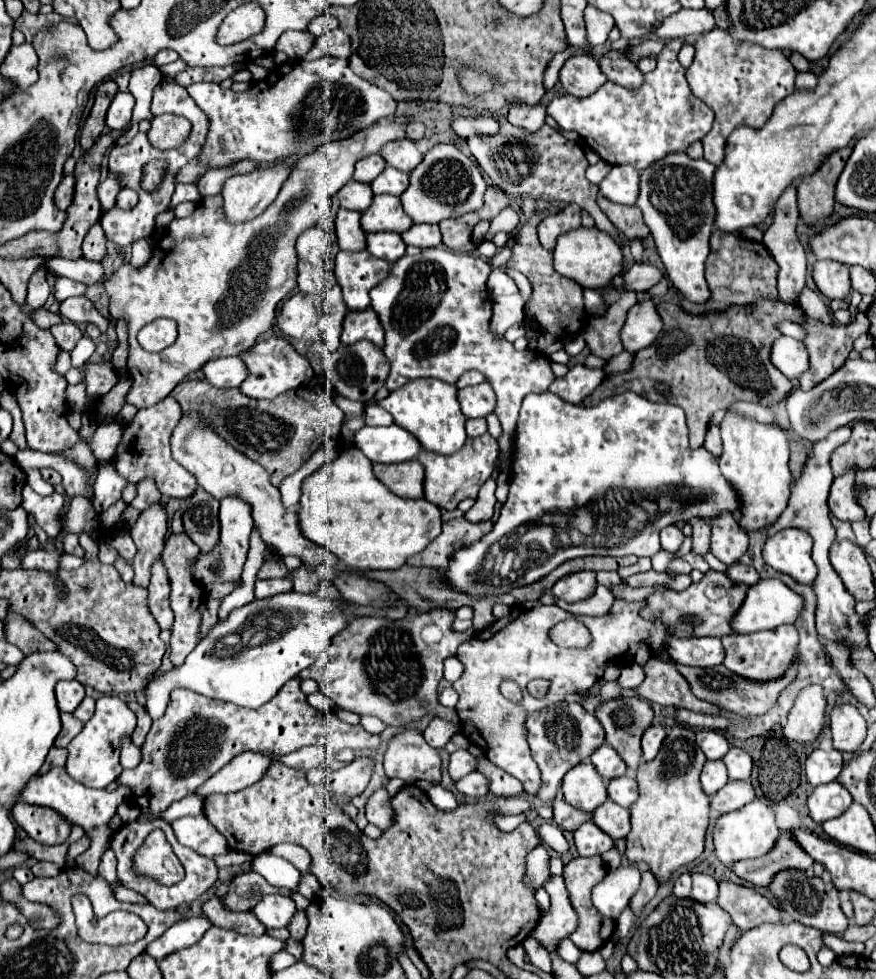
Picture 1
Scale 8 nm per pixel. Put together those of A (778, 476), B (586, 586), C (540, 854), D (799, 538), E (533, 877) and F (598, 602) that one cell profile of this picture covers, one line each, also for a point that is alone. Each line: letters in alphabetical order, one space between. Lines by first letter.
A
B
C E
D
F

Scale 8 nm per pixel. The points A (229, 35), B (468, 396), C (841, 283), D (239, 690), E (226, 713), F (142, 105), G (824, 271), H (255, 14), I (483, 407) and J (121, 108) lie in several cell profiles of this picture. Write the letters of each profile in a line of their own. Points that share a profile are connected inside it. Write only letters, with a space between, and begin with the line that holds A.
A H
B I
C G
D
E
F
J

